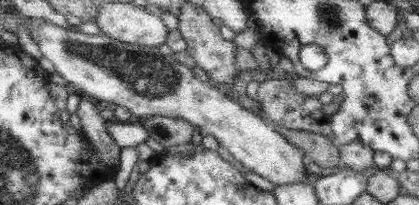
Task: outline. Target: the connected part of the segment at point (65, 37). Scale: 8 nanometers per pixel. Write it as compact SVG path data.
M30 17L27 22L44 58L55 65L69 86L82 94L113 102L136 117L170 115L172 118L182 118L194 128L200 128L202 135L212 136L219 147L228 151L243 167L267 178L273 185L309 182L305 159L299 150L262 118L213 88L210 82L204 83L194 78L190 68L176 62L172 55L162 56L158 47L121 42L102 33L92 36L72 32L44 19Z

